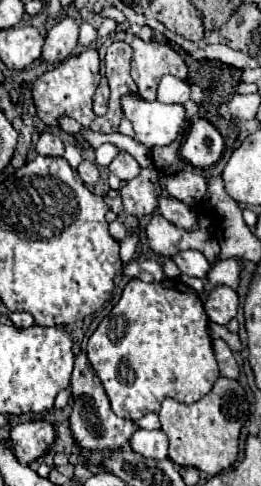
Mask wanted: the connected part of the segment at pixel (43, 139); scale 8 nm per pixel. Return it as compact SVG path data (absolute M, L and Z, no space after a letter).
M42 132L36 144L36 150L40 156L62 156L64 142L56 132Z

